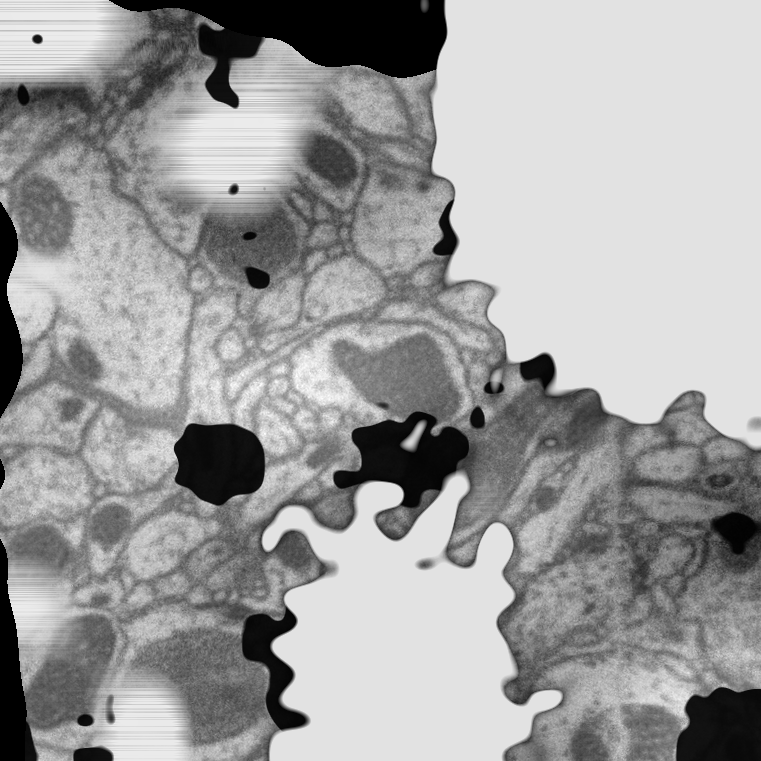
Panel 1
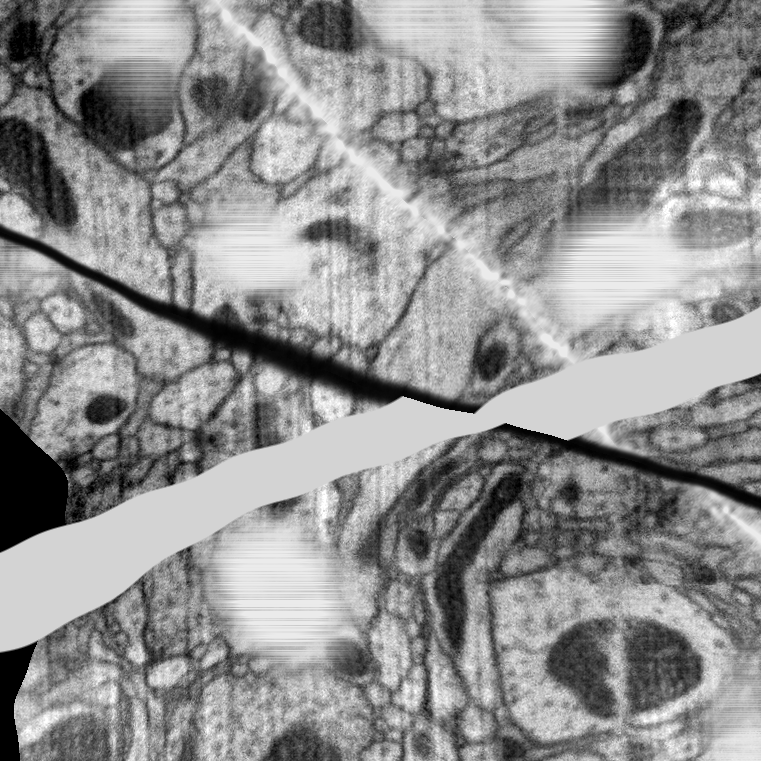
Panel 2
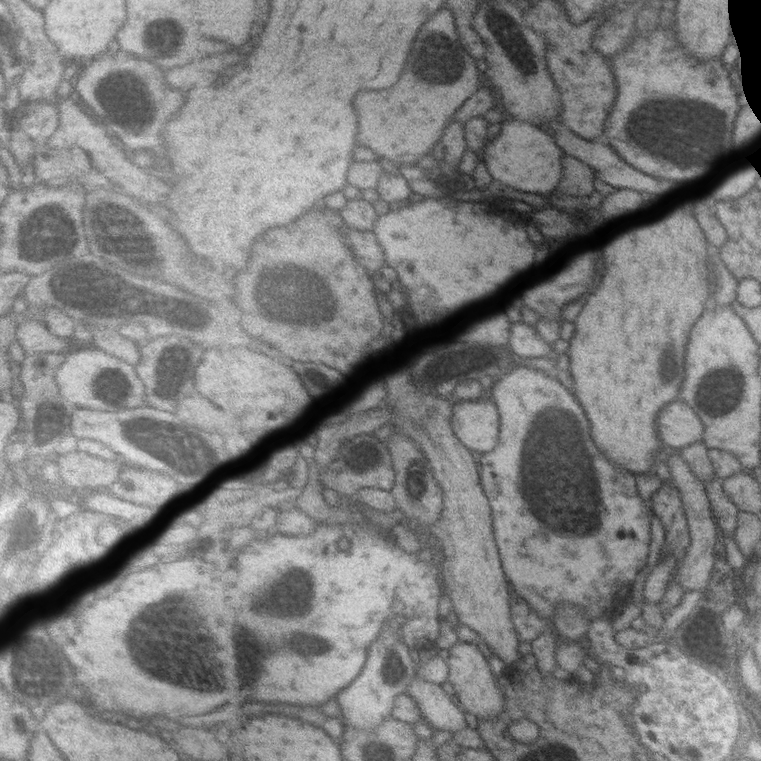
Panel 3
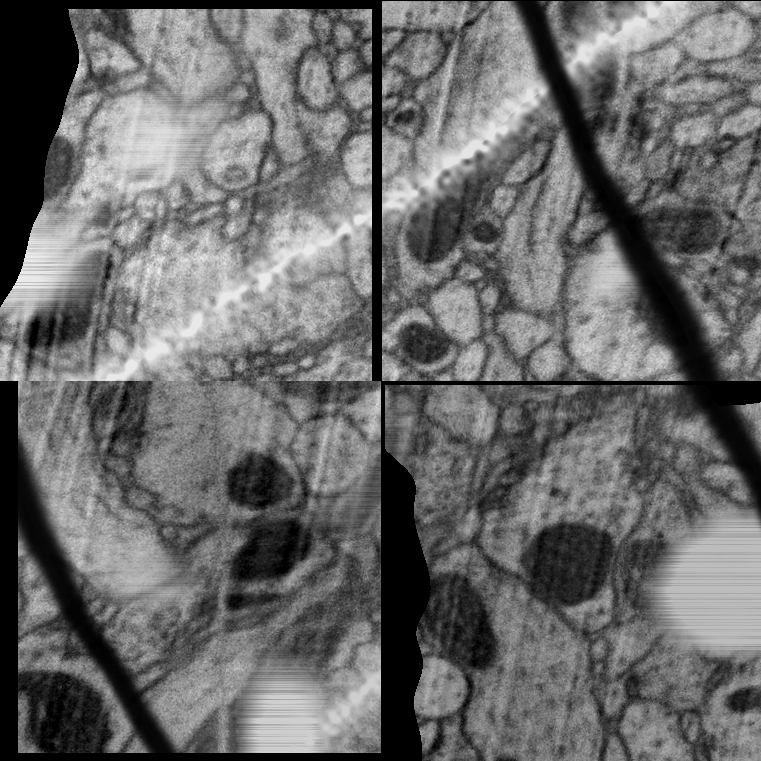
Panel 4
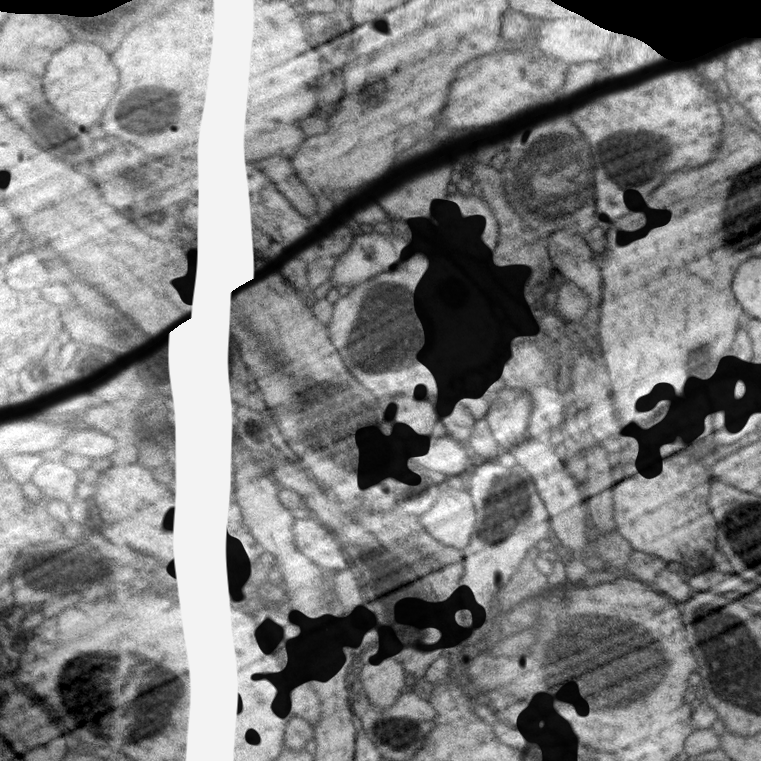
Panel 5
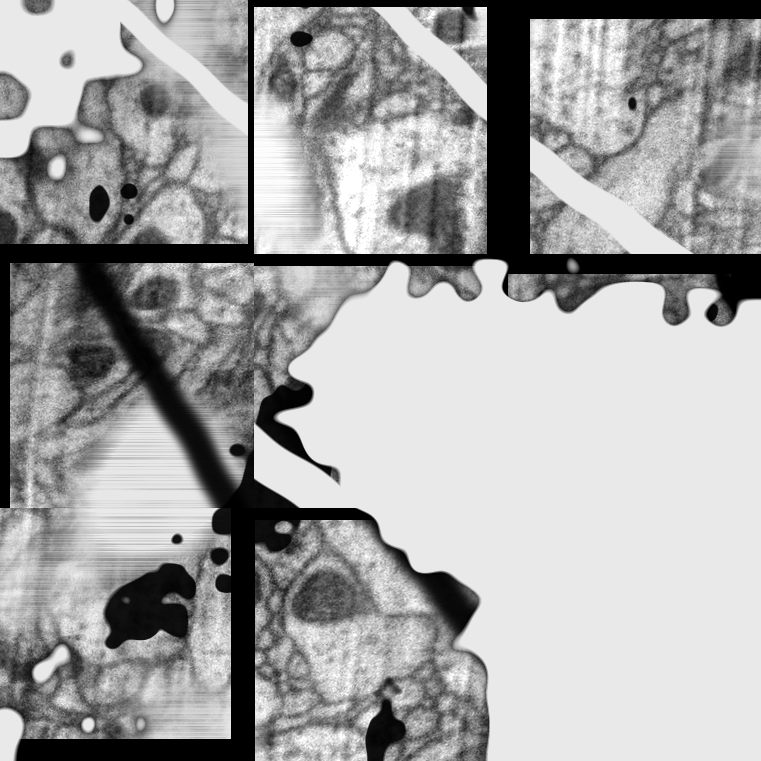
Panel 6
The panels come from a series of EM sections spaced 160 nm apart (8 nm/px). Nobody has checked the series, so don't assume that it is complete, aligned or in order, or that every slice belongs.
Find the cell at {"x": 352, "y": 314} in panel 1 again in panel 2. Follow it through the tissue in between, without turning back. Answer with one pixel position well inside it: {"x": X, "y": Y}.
{"x": 279, "y": 154}

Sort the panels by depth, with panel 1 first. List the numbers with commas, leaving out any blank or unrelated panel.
1, 5, 4, 2, 6, 3

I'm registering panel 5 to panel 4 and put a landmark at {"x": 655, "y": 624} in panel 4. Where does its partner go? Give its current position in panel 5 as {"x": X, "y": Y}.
{"x": 543, "y": 215}

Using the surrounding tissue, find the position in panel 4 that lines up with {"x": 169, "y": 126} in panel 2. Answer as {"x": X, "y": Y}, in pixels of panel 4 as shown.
{"x": 605, "y": 594}

